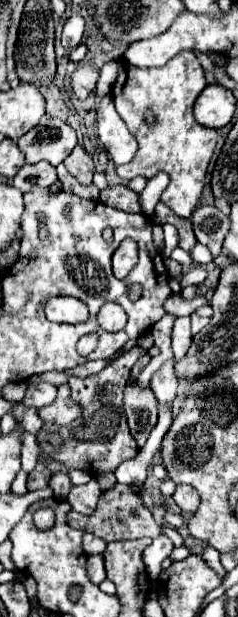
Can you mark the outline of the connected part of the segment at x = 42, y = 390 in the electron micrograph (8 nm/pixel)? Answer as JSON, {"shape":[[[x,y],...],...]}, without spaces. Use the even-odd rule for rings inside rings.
{"shape":[[[38,383],[38,385],[28,385],[26,395],[22,399],[22,405],[26,409],[40,409],[46,405],[52,405],[56,399],[56,387],[50,383]]]}

